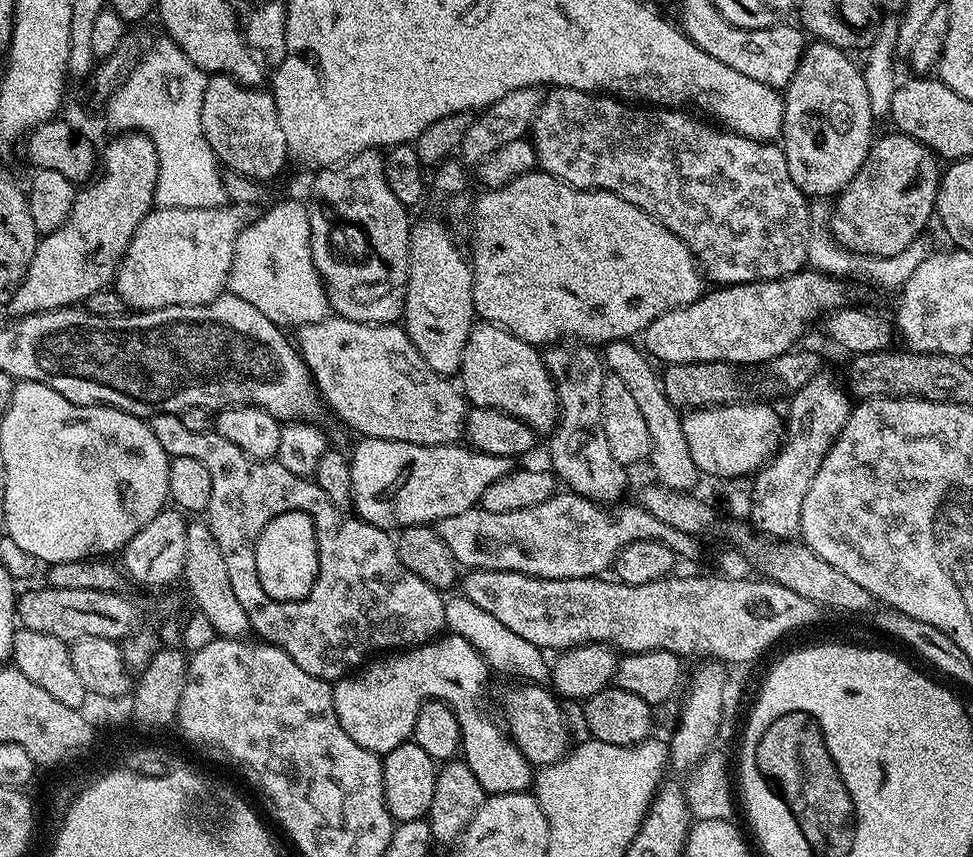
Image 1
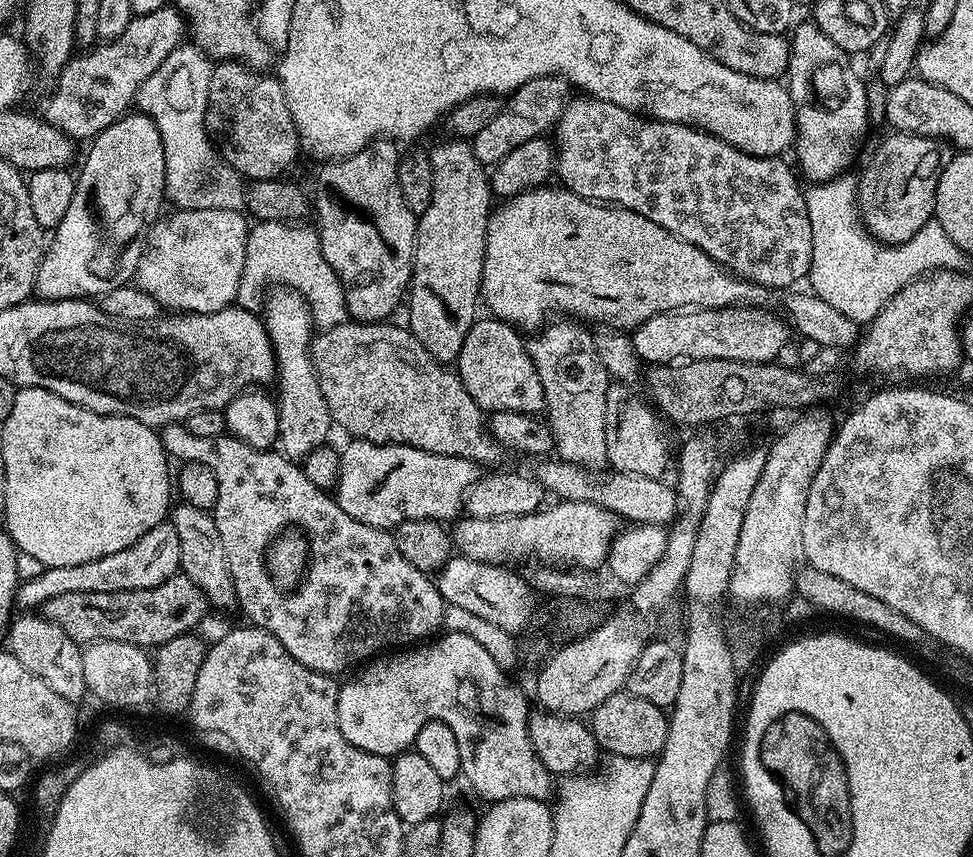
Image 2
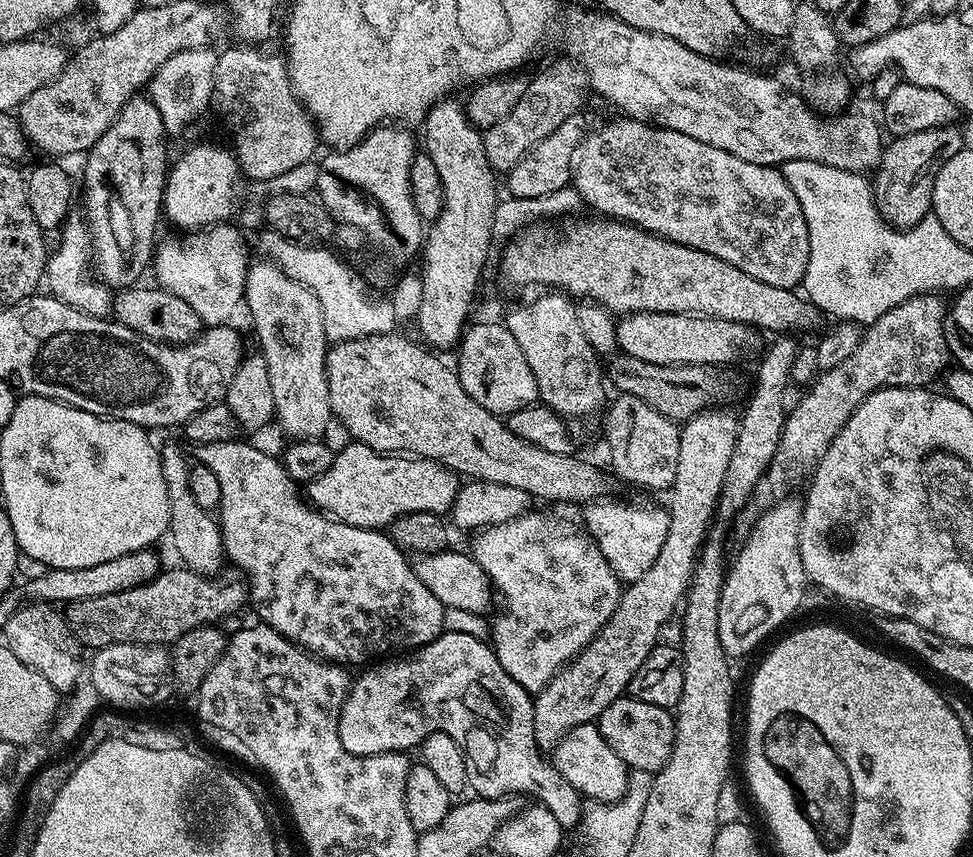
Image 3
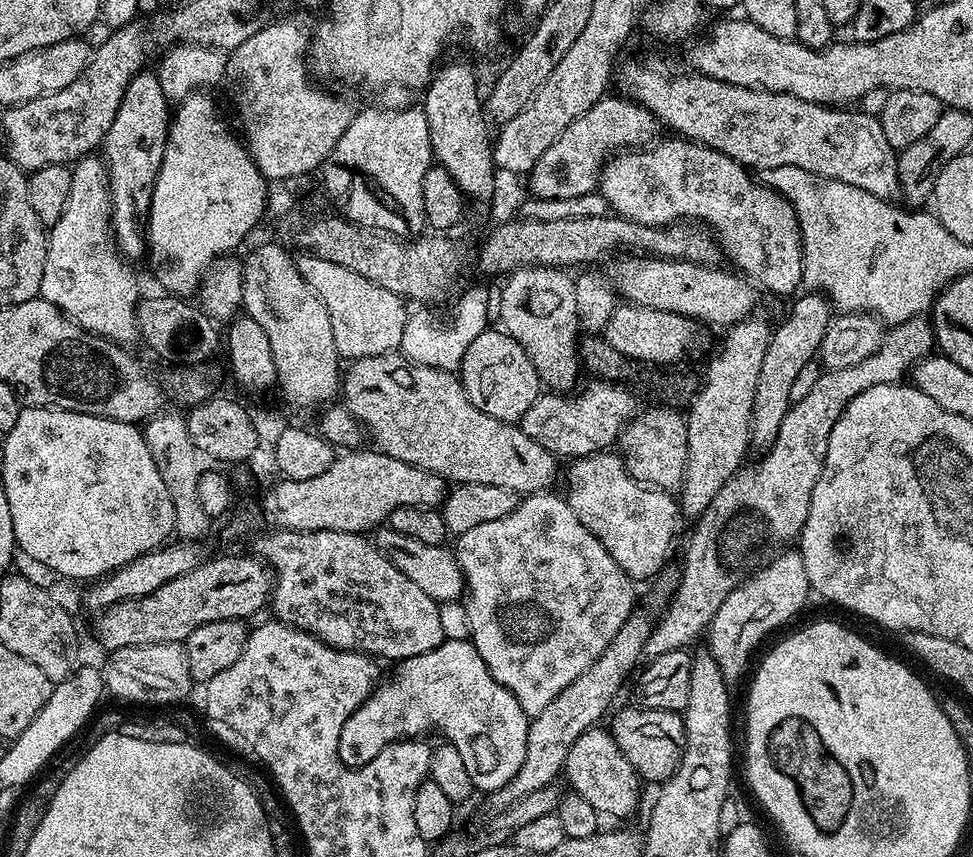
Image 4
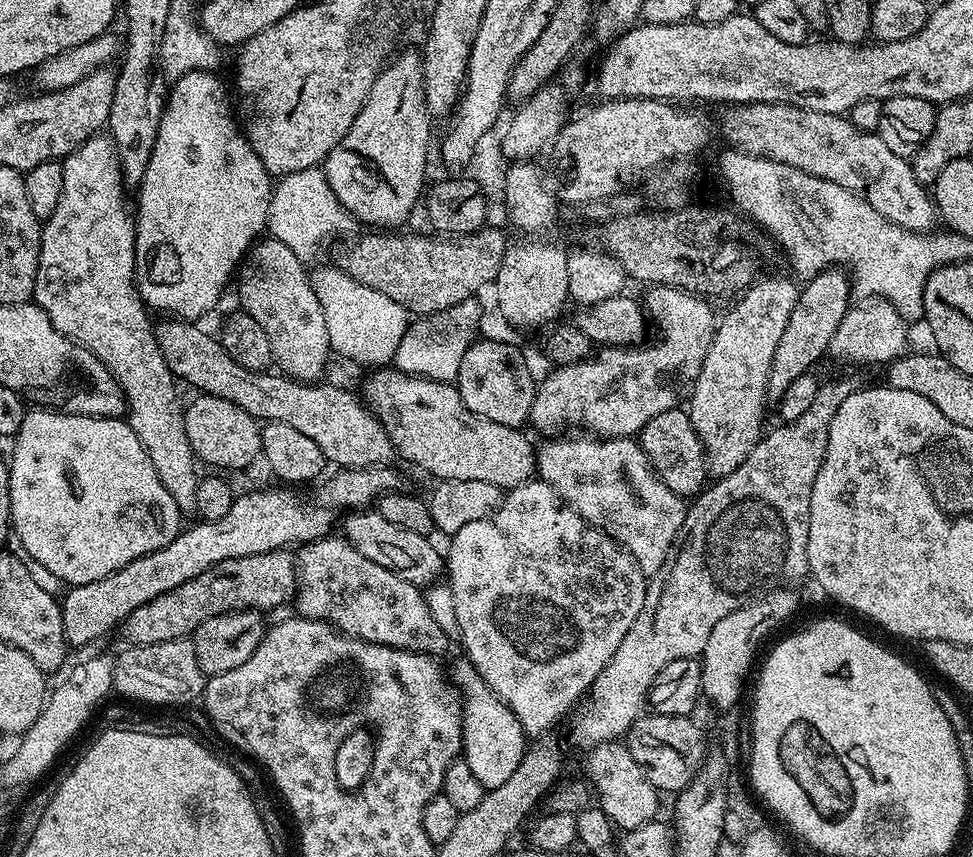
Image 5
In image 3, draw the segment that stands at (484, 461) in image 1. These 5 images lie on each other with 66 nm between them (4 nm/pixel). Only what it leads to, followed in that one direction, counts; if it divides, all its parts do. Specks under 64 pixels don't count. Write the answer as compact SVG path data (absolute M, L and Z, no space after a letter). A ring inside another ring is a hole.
M348 442L341 452L337 451L330 462L330 470L316 480L306 484L306 496L313 508L331 516L333 520L341 520L350 526L359 528L387 529L395 520L406 514L429 512L430 514L448 514L452 511L452 503L458 494L462 480L444 464L433 460L421 460L419 456L407 454L381 454L370 446Z

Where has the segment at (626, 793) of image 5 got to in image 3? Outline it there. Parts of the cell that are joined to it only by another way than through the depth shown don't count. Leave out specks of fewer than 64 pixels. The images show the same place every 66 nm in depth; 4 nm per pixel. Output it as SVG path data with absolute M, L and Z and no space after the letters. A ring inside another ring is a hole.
M595 723L579 724L570 730L550 753L550 763L580 792L581 797L597 804L612 804L620 800L628 789L630 769L606 746L606 738L602 738L599 727Z

